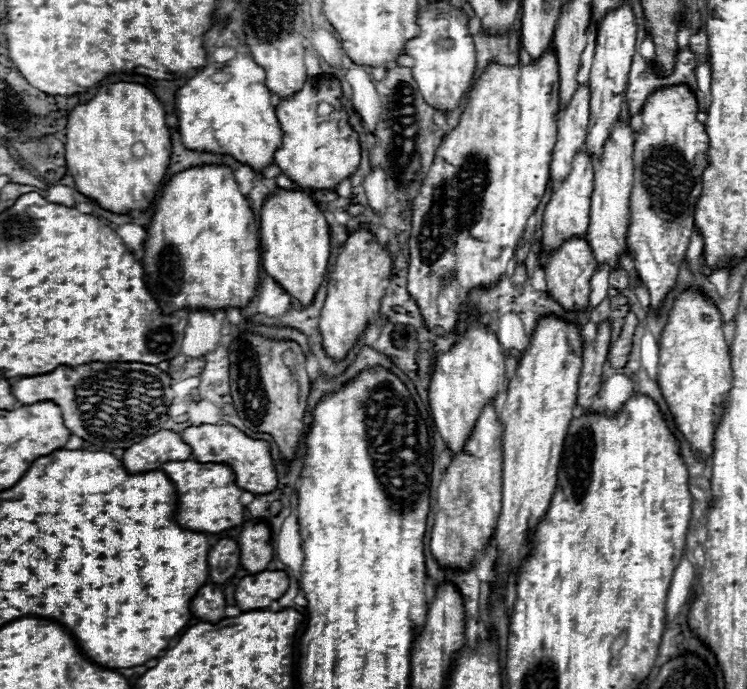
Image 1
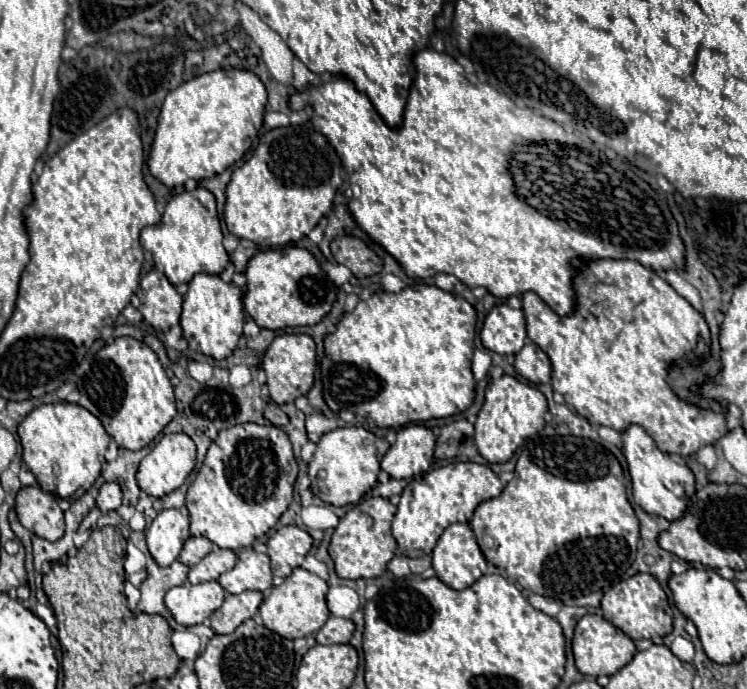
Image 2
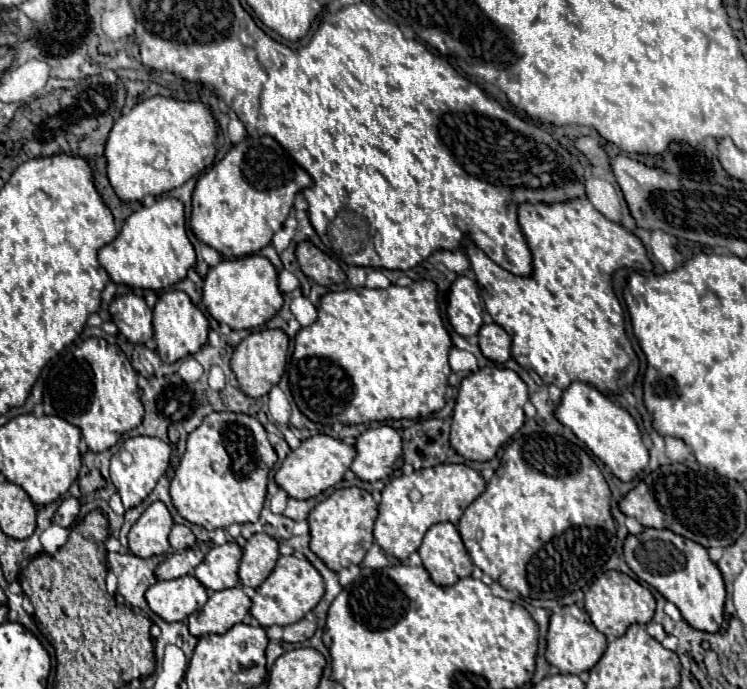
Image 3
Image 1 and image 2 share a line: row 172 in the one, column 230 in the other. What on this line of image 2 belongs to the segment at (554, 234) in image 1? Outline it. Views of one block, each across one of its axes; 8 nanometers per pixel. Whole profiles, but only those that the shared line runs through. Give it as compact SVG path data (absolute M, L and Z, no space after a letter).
M252 552L248 558L238 560L236 566L224 572L218 582L230 594L240 594L244 590L266 592L272 588L272 572L268 554Z

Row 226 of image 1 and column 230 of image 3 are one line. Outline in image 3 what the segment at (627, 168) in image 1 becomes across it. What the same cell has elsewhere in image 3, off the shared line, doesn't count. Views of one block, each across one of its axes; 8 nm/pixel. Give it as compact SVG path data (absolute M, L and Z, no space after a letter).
M240 586L212 592L202 610L188 616L190 634L196 638L204 634L224 634L234 624L242 622L250 612L250 606L252 602Z

